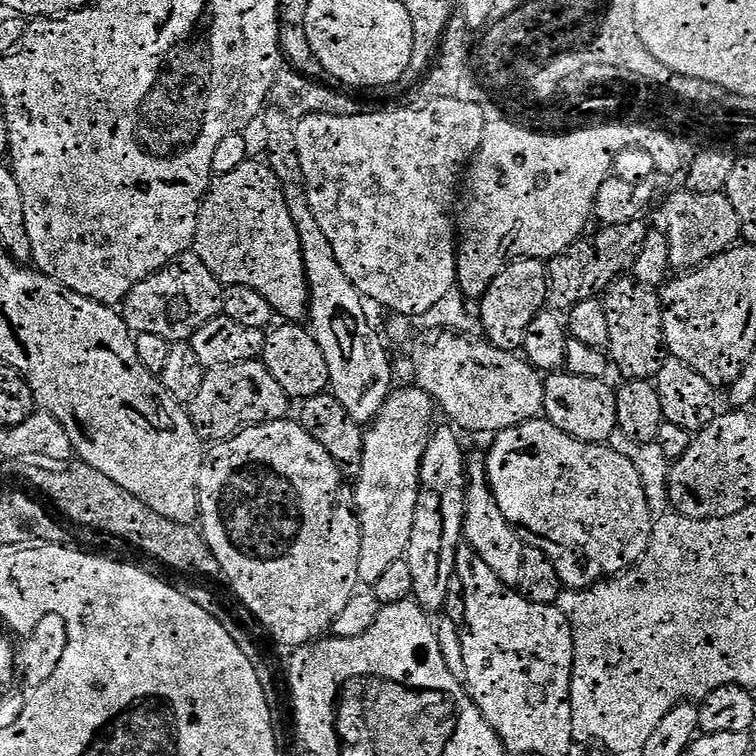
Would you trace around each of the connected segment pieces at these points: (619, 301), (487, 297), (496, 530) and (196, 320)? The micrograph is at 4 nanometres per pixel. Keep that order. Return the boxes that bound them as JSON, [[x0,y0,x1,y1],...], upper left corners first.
[[602,278,668,379],[478,260,549,353],[463,459,526,588],[122,251,224,342]]

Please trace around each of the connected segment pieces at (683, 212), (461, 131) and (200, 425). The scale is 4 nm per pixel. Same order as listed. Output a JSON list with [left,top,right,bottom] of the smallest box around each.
[[662,190,741,274],[295,97,486,318],[187,360,290,442]]

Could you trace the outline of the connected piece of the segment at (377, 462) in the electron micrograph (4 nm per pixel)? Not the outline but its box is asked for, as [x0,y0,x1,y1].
[354,386,438,586]

